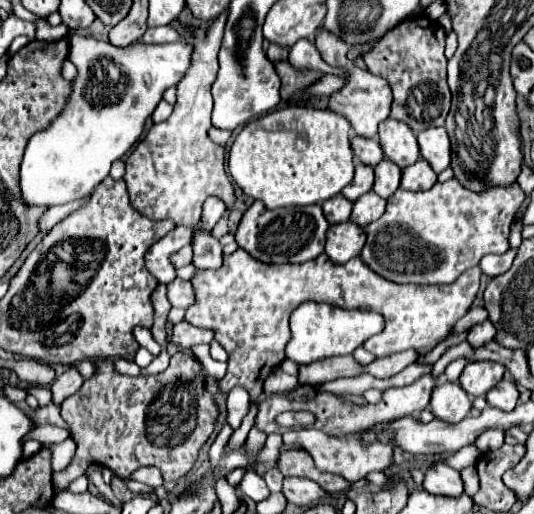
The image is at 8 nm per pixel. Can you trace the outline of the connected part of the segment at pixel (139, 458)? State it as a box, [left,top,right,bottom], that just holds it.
[53,352,219,488]

